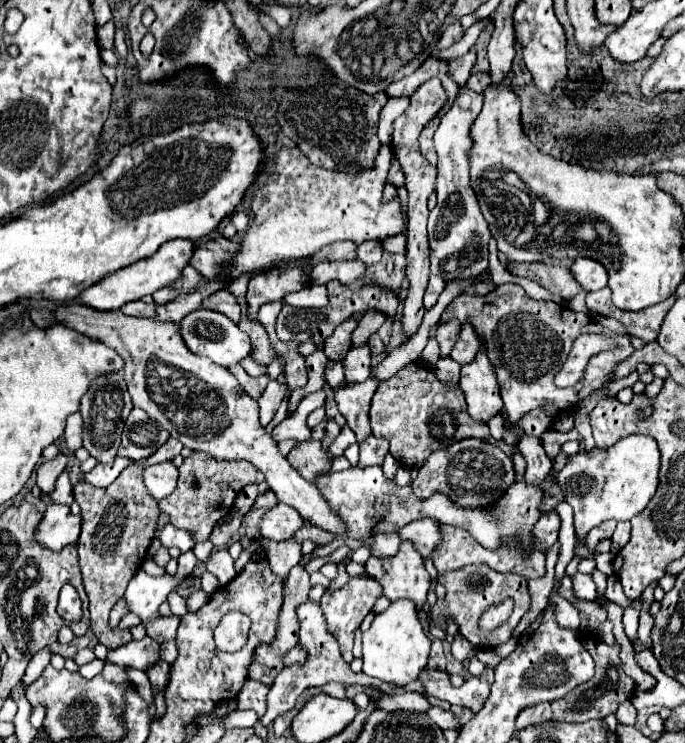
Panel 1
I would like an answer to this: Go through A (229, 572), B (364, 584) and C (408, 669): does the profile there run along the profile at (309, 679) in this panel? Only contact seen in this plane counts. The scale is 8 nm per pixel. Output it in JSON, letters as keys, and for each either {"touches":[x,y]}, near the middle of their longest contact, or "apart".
{"A":"apart","B":{"touches":[332,634]},"C":{"touches":[380,679]}}

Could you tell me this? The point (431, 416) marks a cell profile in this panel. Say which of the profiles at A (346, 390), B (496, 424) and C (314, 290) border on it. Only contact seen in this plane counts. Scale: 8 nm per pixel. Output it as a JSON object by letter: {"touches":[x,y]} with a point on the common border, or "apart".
{"A":{"touches":[370,406]},"B":{"touches":[489,429]},"C":"apart"}

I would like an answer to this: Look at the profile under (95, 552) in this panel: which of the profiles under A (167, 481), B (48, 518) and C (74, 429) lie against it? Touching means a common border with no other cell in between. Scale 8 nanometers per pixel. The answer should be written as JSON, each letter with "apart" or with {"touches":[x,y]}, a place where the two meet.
{"A":{"touches":[146,487]},"B":{"touches":[80,528]},"C":"apart"}

